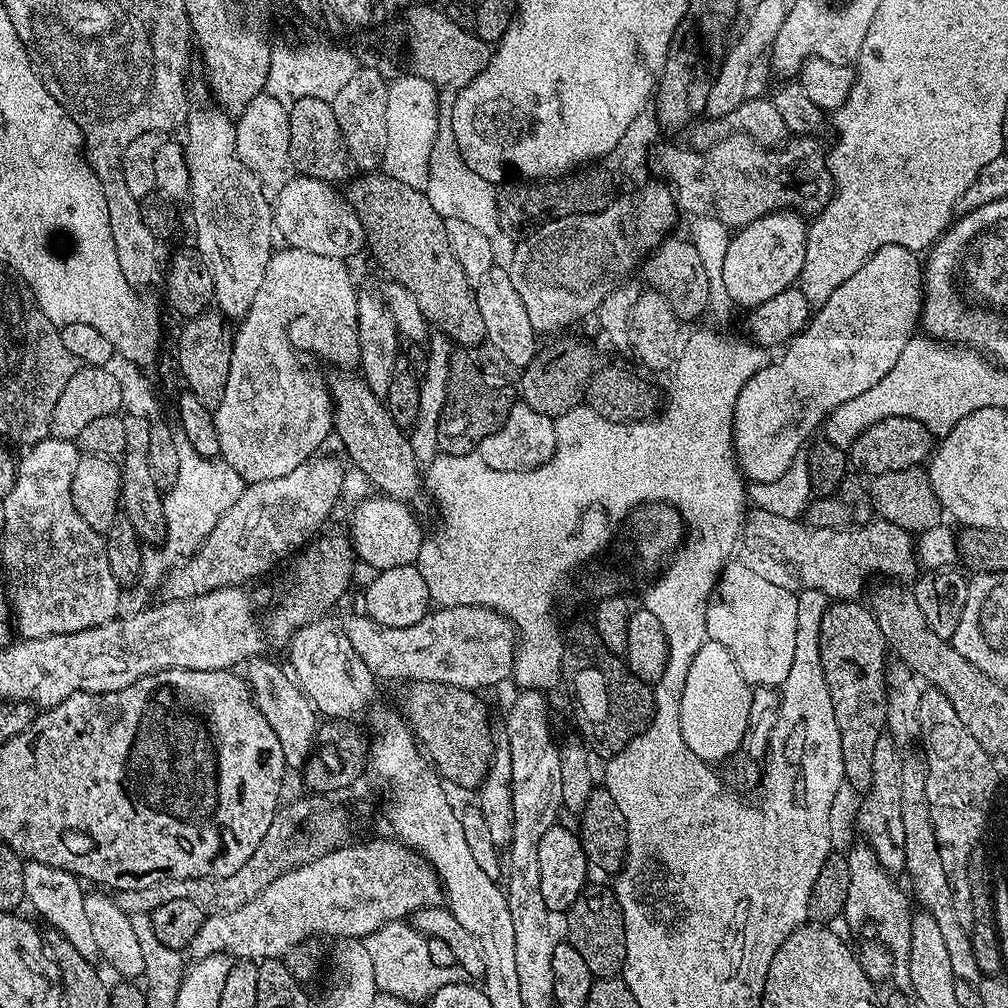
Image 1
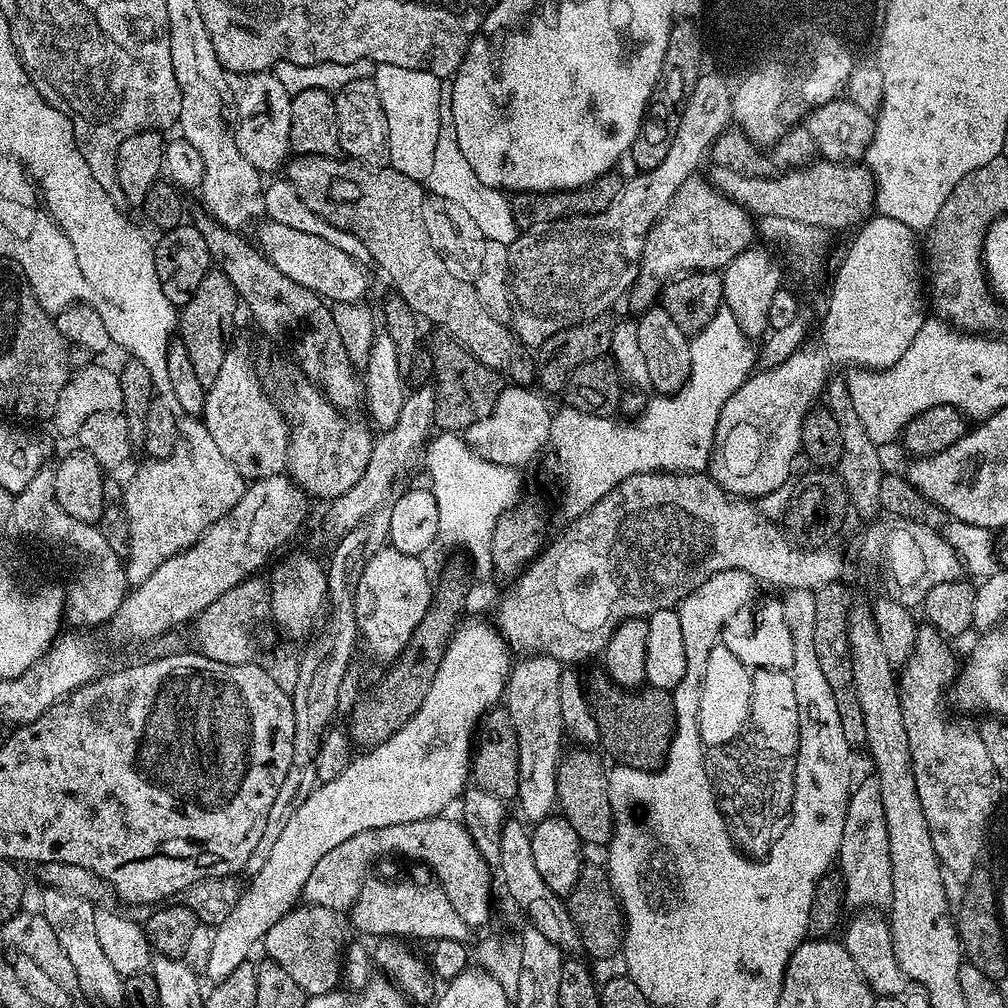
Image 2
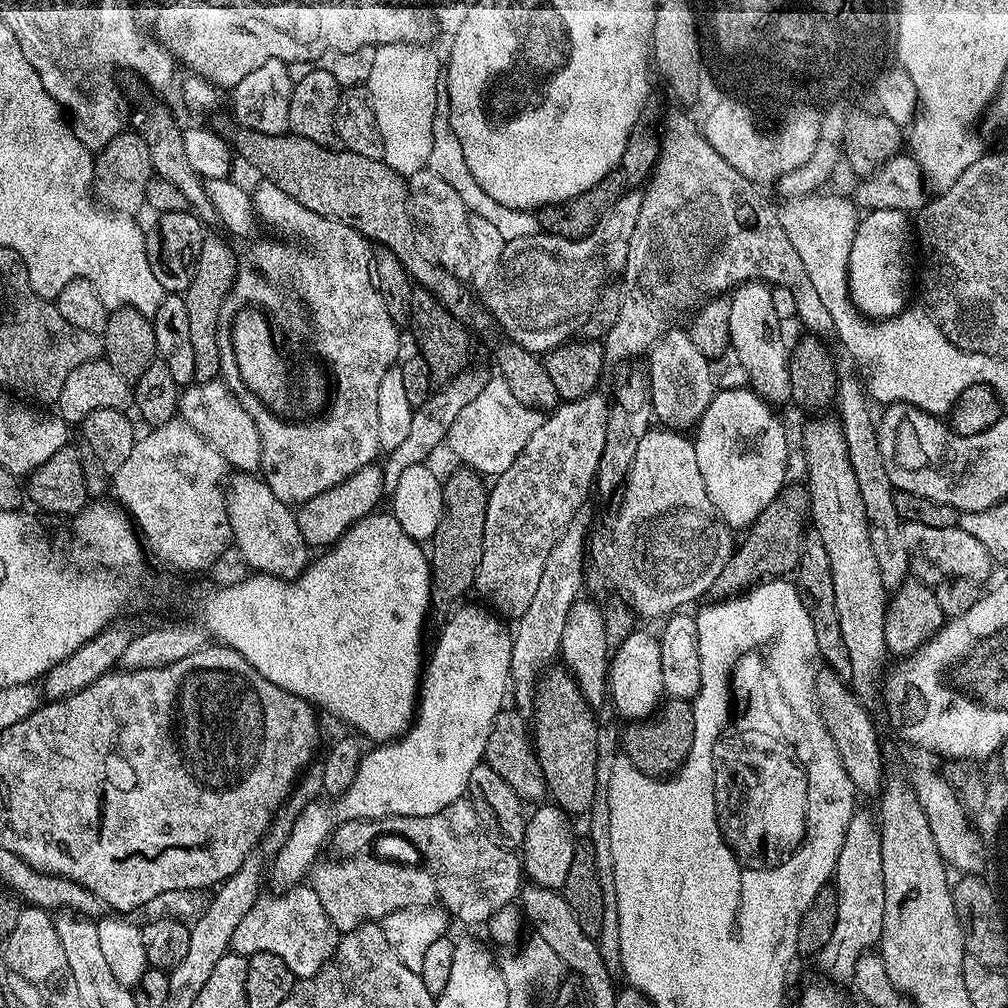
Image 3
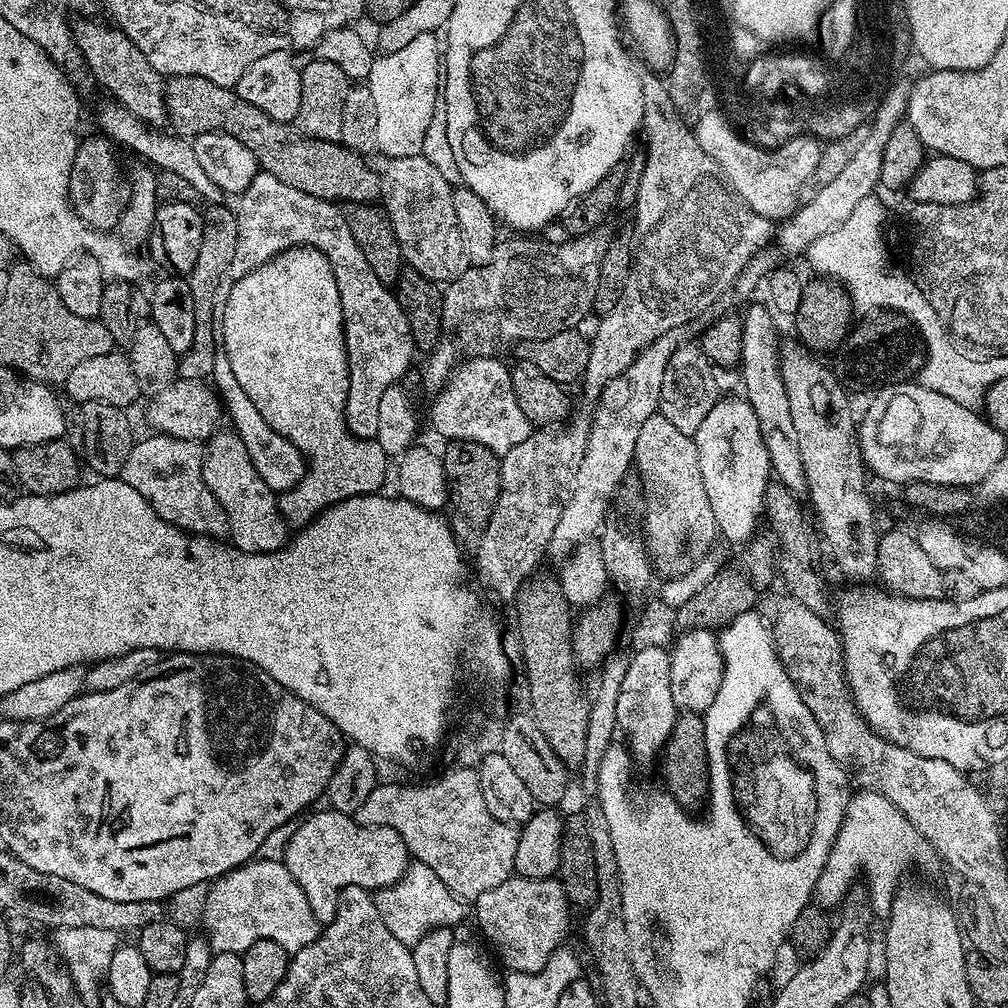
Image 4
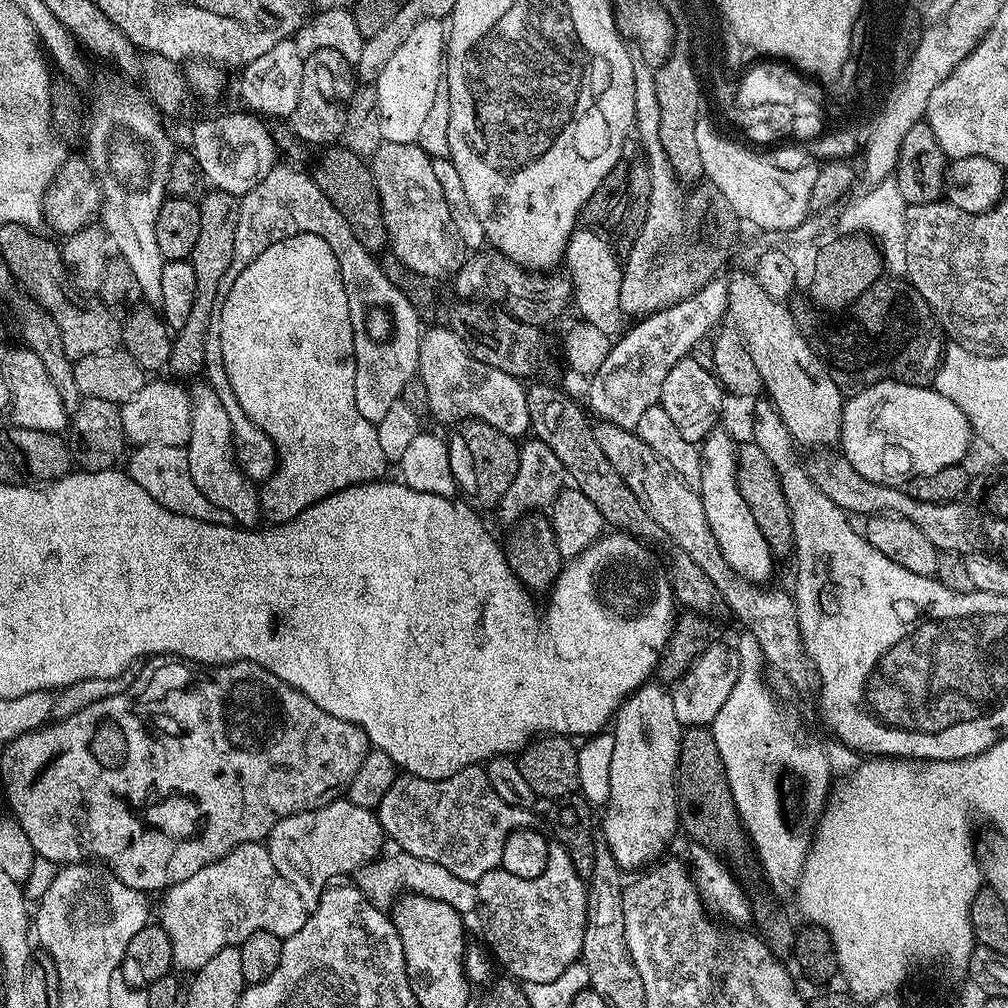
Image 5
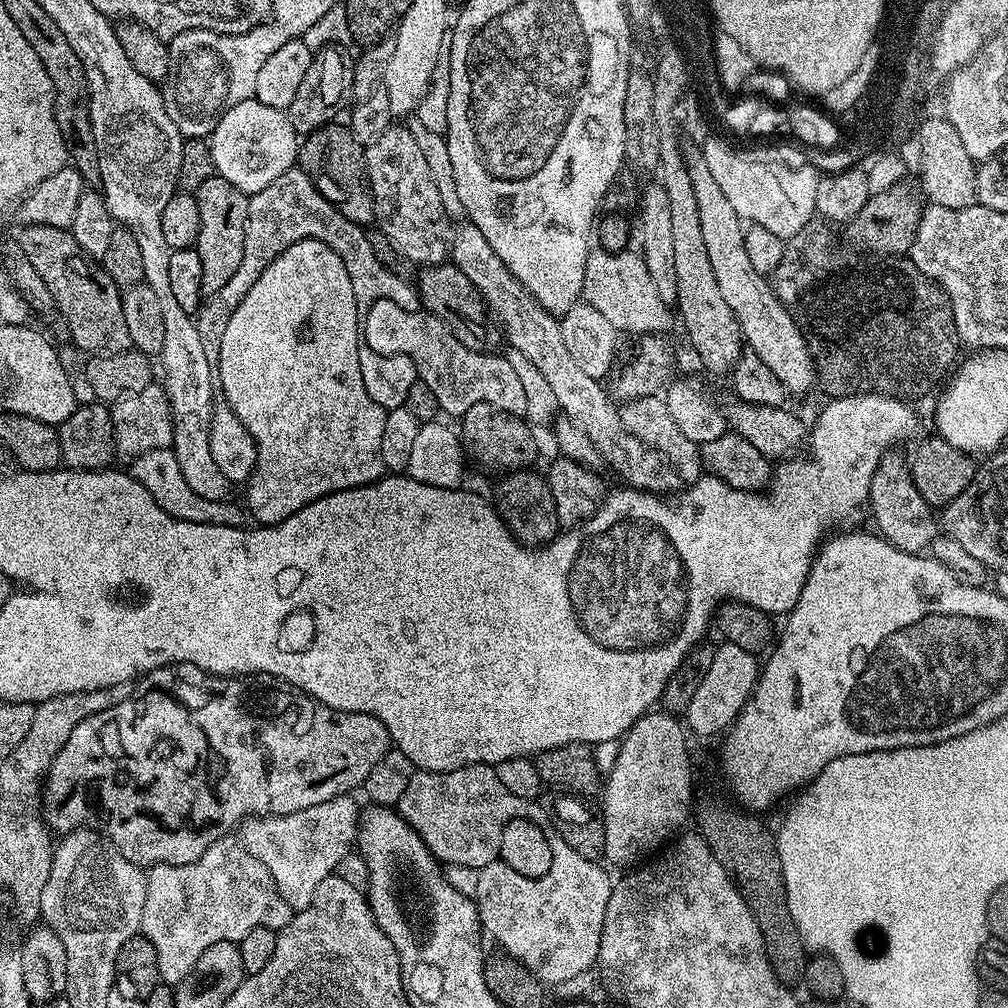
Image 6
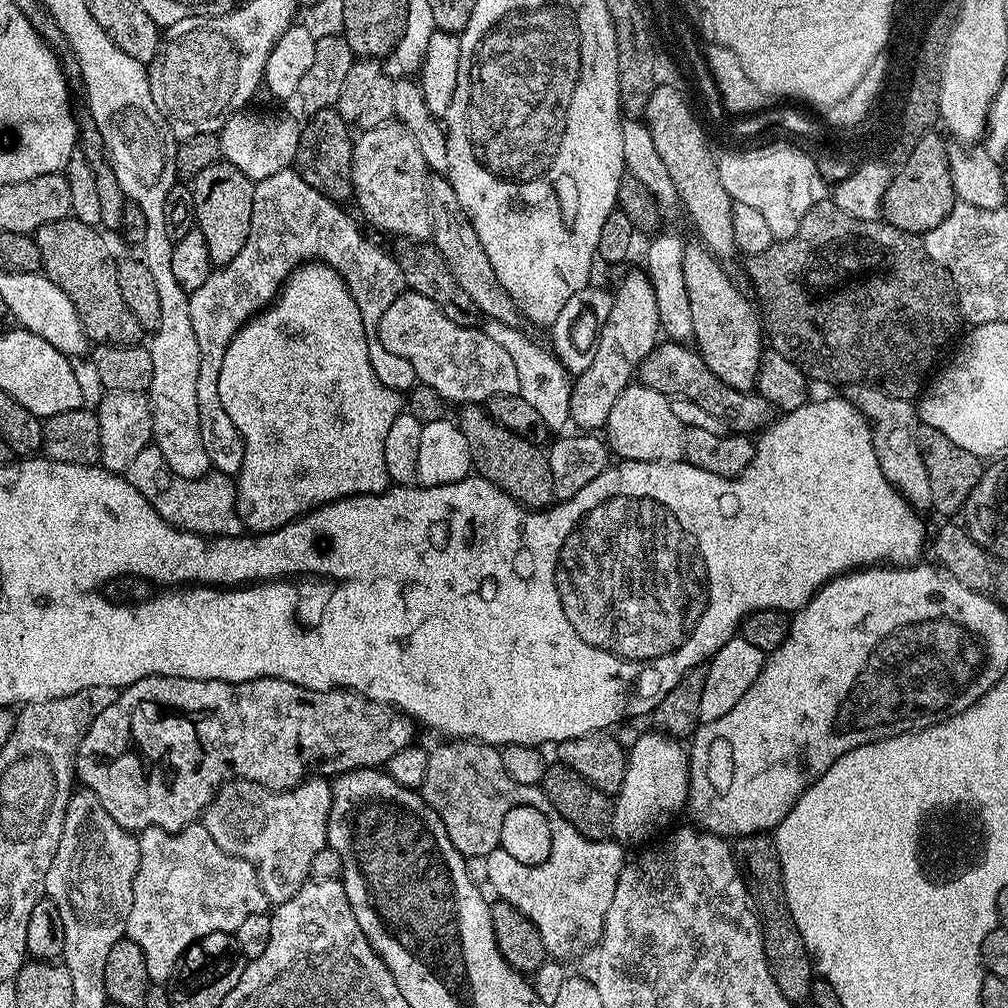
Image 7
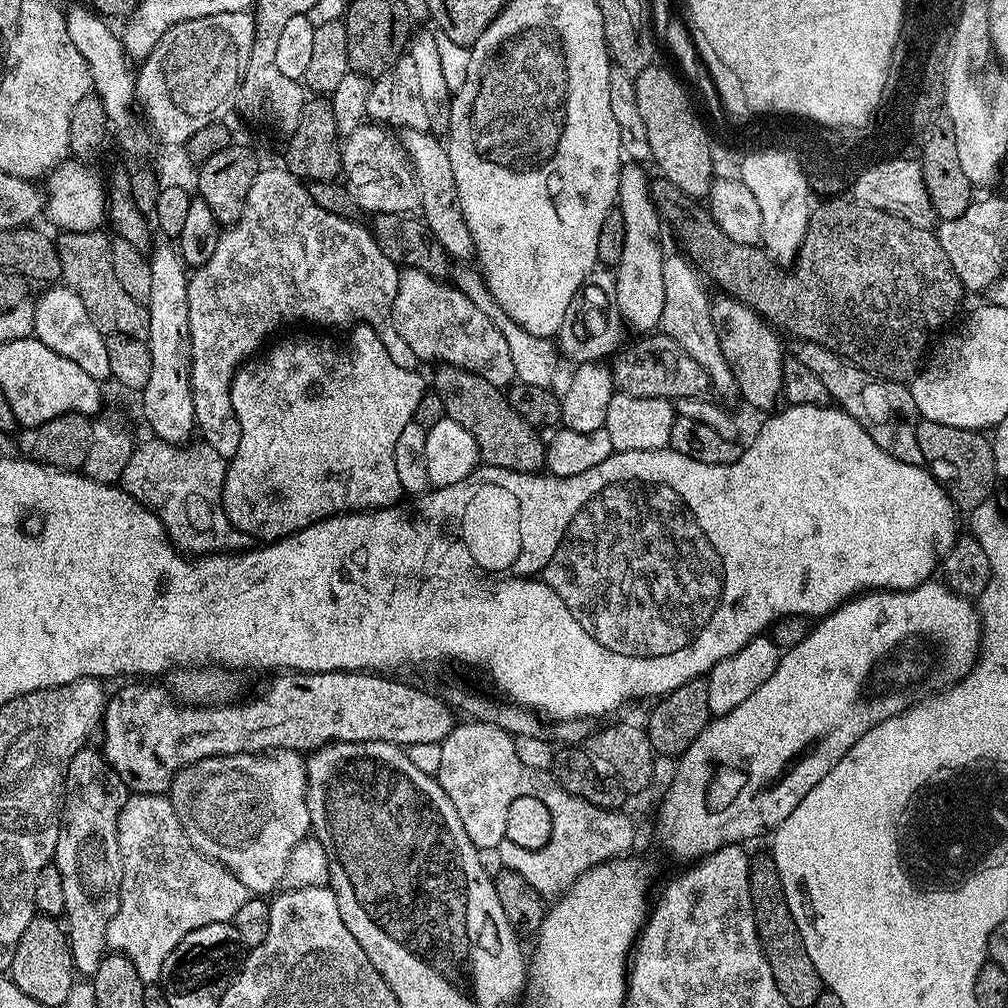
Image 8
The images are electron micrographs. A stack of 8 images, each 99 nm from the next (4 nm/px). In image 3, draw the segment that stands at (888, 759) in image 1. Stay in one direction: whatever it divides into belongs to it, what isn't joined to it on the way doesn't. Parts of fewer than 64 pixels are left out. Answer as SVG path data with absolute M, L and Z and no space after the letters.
M857 810L846 826L846 838L836 855L834 887L838 894L838 918L830 942L818 954L820 968L827 979L851 981L858 958L879 945L882 934L882 914L886 914L886 890L882 882L882 846L880 826L875 815Z

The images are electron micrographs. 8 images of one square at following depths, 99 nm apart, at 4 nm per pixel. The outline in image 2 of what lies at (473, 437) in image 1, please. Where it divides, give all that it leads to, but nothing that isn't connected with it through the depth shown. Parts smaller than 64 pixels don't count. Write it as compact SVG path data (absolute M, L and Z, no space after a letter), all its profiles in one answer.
M443 334L430 344L433 358L433 372L436 391L435 427L445 432L463 433L474 422L486 418L500 397L502 377L499 372L490 370L474 354L470 354L458 341Z

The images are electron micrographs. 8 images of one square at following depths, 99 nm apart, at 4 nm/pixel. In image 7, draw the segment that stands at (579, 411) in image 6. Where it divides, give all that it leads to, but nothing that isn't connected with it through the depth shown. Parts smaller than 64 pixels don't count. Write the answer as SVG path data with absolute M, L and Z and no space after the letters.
M436 178L431 181L428 190L428 209L432 219L431 243L446 260L454 278L470 296L477 311L486 318L516 326L522 318L517 306L506 293L505 287L498 282L494 266L490 266L490 258L486 258L486 250L482 250L482 242L478 242L478 234L474 234L474 226L462 210L447 178Z

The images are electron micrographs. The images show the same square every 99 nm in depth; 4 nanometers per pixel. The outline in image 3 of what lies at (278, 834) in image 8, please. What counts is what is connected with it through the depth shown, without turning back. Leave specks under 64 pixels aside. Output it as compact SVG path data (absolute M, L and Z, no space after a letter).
M372 854L320 862L310 873L310 887L318 894L322 910L326 910L330 922L342 934L352 932L360 924L383 921L391 912L403 908L423 909L437 899L436 880L427 867L395 864L392 860L368 855Z

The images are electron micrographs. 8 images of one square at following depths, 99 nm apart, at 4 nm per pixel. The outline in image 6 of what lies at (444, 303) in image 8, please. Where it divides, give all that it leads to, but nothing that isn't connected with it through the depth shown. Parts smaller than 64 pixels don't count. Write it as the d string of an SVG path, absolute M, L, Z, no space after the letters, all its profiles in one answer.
M374 300L371 301L367 305L366 311L362 316L362 340L366 345L367 351L368 348L380 358L395 358L397 356L408 356L414 362L414 366L416 367L416 374L418 380L422 383L425 383L426 386L430 388L434 392L434 397L437 398L437 404L440 407L440 412L446 414L449 412L450 415L455 416L455 418L460 418L464 415L464 412L468 411L470 406L475 406L478 403L490 403L491 406L496 407L498 410L509 412L509 414L523 417L526 413L526 395L525 391L522 390L521 379L514 374L514 369L510 366L510 362L507 361L507 358L504 354L493 354L491 352L477 352L475 348L467 348L451 333L451 330L447 327L447 325L440 320L438 317L432 315L428 311L425 310L417 310L415 312L411 312L410 310L406 310L402 306L398 306L393 300Z

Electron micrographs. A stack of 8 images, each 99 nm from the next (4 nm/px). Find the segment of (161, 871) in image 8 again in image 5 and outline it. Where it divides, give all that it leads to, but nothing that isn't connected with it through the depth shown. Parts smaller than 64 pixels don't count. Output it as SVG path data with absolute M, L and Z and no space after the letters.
M260 842L239 844L237 848L231 848L222 858L202 866L198 874L190 874L190 878L170 885L162 899L164 901L160 904L158 923L168 935L173 965L177 969L185 968L188 974L196 973L205 960L214 958L216 932L220 932L218 944L221 948L235 948L255 932L269 932L287 938L302 930L309 914L306 906L302 906L302 897L298 895L298 890L294 890L294 886L290 886L290 882L286 882L286 878L278 874L278 870L274 870L274 862L270 862L268 849Z

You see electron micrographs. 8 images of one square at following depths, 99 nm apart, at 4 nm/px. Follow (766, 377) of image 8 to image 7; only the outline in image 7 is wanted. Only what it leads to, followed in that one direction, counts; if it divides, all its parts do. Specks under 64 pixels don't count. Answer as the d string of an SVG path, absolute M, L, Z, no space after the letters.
M692 238L692 241L685 243L682 267L694 327L692 340L696 351L704 359L706 366L710 366L710 370L714 370L714 374L718 374L718 378L726 382L726 386L752 392L758 378L760 357L766 351L766 336L765 333L764 336L760 333L761 317L758 314L756 317L743 294L724 273L725 267L721 261L698 238Z

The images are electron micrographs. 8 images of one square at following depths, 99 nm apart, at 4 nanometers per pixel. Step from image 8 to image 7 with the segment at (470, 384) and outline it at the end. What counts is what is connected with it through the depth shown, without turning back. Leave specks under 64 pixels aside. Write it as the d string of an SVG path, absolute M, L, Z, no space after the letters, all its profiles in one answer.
M479 404L461 407L459 412L458 423L470 446L475 475L483 476L525 508L547 509L556 500L554 474L550 474L547 451L504 428Z

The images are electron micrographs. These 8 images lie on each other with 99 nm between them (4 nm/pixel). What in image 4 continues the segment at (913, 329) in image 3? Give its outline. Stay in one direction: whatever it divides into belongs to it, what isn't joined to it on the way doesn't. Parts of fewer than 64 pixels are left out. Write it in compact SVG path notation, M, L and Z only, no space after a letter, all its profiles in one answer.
M876 204L872 205L870 210L868 207L860 205L855 208L854 213L850 214L850 218L846 220L836 231L830 231L824 234L821 238L812 242L808 246L806 259L812 266L817 275L827 279L835 280L848 296L851 298L853 311L860 316L877 313L882 309L886 309L900 315L906 319L915 330L915 333L920 337L924 356L921 363L921 369L918 373L918 380L921 387L934 390L944 397L956 399L956 396L962 396L960 392L956 392L956 372L950 366L950 360L961 353L961 349L953 342L948 330L944 324L937 318L937 311L934 306L931 306L929 299L926 298L921 288L917 286L915 279L909 273L902 273L890 268L890 260L888 258L888 250L884 240L884 220L885 212Z

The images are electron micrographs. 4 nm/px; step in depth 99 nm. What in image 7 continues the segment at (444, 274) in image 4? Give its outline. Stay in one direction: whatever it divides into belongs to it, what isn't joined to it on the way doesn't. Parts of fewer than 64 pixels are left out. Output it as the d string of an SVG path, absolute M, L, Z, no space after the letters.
M389 122L386 124L379 124L373 128L363 129L355 137L352 145L352 194L354 197L354 204L360 207L360 212L377 228L380 232L389 232L395 238L403 238L405 241L419 241L424 242L432 235L432 219L430 218L430 210L428 209L428 190L430 187L430 171L428 164L423 160L422 152L418 148L418 143L414 140L414 135L410 134L409 130L397 122Z

